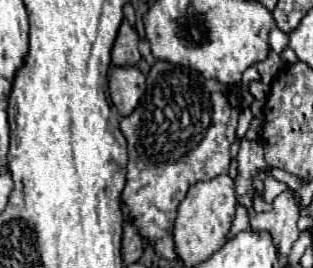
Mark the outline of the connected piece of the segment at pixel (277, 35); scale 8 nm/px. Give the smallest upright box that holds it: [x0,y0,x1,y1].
[269,27,289,54]

